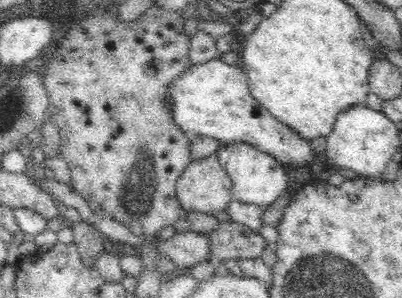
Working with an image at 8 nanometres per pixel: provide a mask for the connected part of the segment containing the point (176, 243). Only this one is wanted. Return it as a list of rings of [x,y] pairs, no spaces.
[[[189,230],[162,241],[156,251],[168,257],[177,268],[190,268],[201,261],[208,261],[210,241],[206,234]]]

